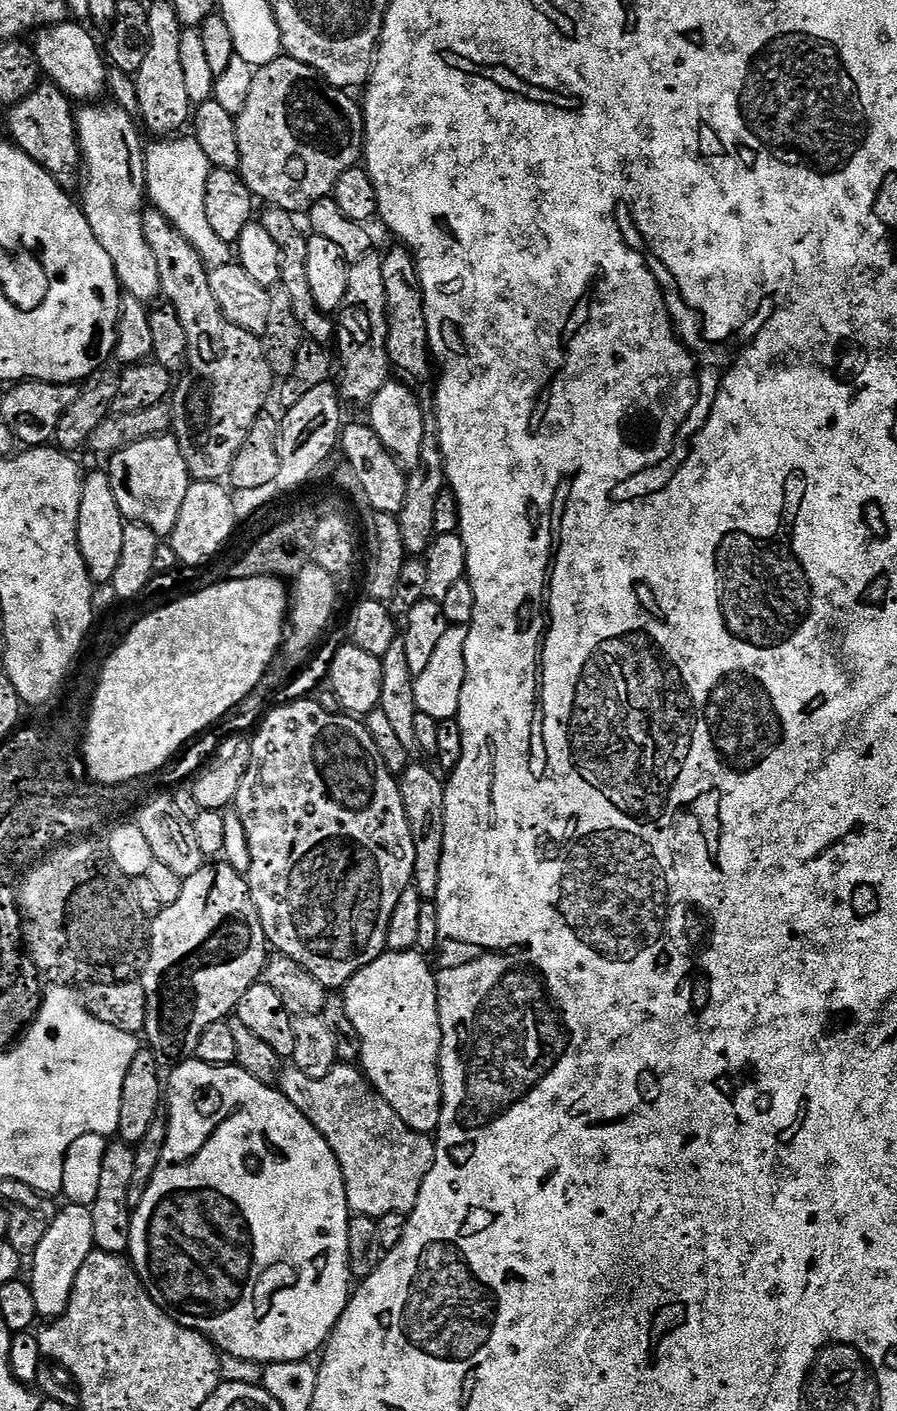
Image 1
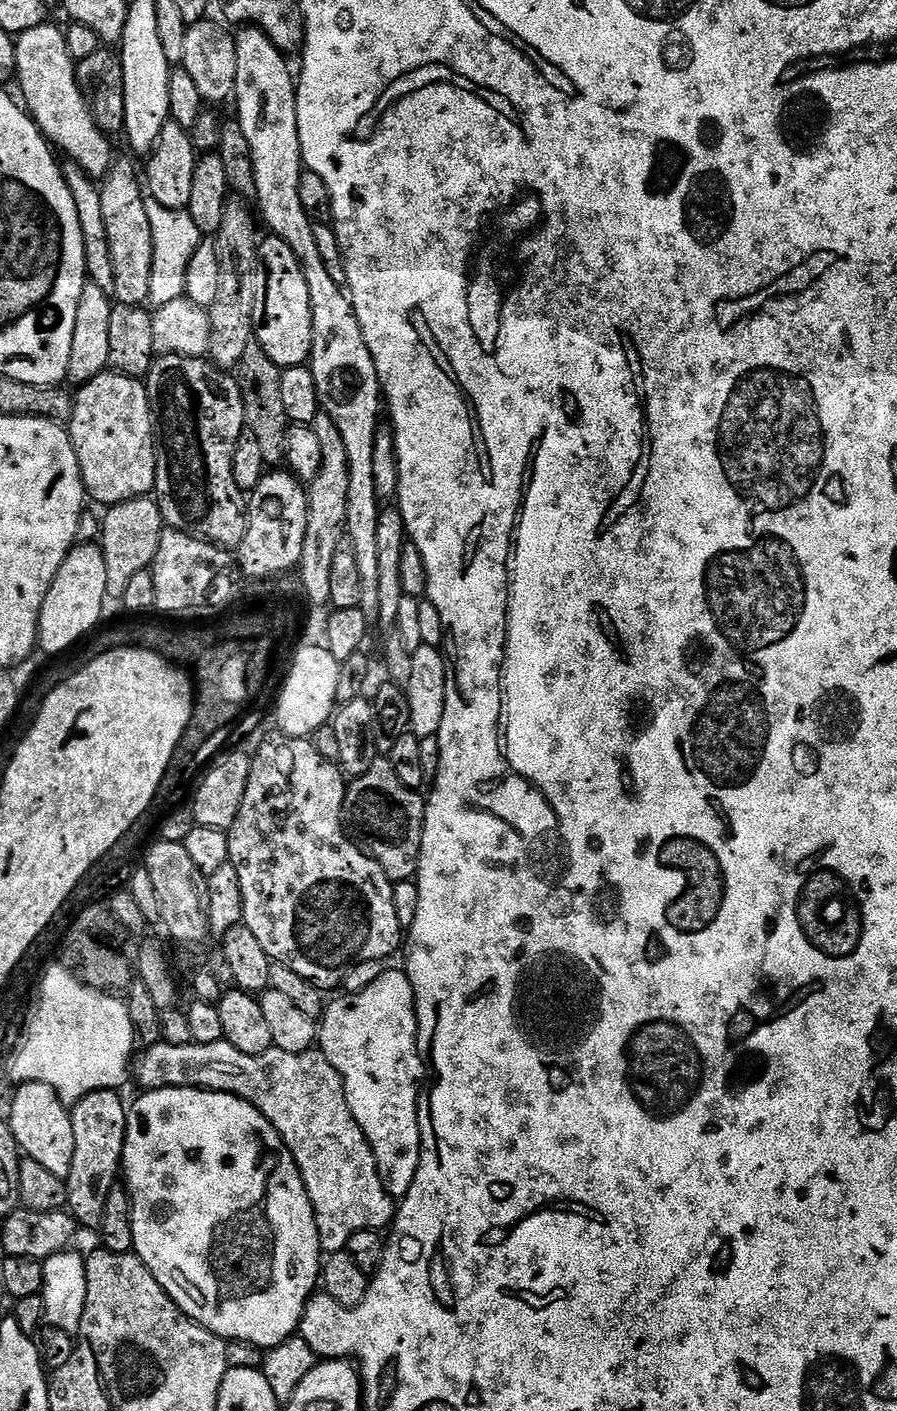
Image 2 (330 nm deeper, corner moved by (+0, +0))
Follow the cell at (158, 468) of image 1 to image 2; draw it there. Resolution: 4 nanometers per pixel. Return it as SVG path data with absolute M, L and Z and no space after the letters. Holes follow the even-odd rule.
M111 370L98 378L79 385L72 401L72 418L66 424L68 436L78 458L85 493L103 506L121 504L139 496L147 496L156 486L156 450L158 441L154 435L152 407L143 379L123 376Z

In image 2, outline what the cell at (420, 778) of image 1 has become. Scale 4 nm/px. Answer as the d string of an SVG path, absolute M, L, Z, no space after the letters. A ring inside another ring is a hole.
M377 758L374 766L366 770L364 776L355 777L347 785L344 794L344 822L351 839L368 855L380 863L382 870L393 882L412 880L420 871L420 851L422 850L422 830L424 829L425 797L417 789L402 786L394 766L386 758Z

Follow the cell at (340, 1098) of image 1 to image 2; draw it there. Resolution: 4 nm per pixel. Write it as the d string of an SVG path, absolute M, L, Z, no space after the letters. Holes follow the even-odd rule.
M224 1039L212 1045L190 1043L174 1046L161 1042L143 1049L135 1057L134 1080L141 1084L141 1089L150 1092L159 1088L207 1088L209 1092L229 1092L257 1108L270 1122L270 1126L274 1126L280 1136L280 1144L292 1155L302 1174L306 1194L310 1194L310 1202L316 1211L318 1238L325 1253L345 1251L350 1238L362 1230L374 1232L391 1225L394 1219L393 1197L382 1186L374 1150L366 1134L362 1134L362 1126L358 1126L354 1114L350 1114L342 1078L338 1070L330 1066L323 1052L313 1050L286 1054L286 1050L272 1047L266 1054L251 1056L234 1050L234 1046L230 1046Z

